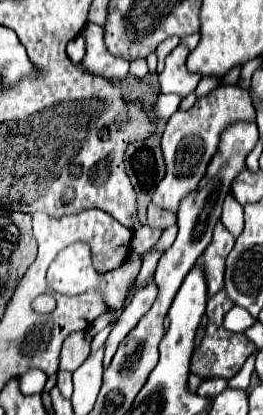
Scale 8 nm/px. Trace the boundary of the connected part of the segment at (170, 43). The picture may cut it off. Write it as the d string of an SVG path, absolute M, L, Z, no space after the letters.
M170 36L168 40L164 40L164 42L156 48L156 54L158 54L158 72L164 68L164 58L166 58L166 54L170 54L178 44L180 44L180 38Z

